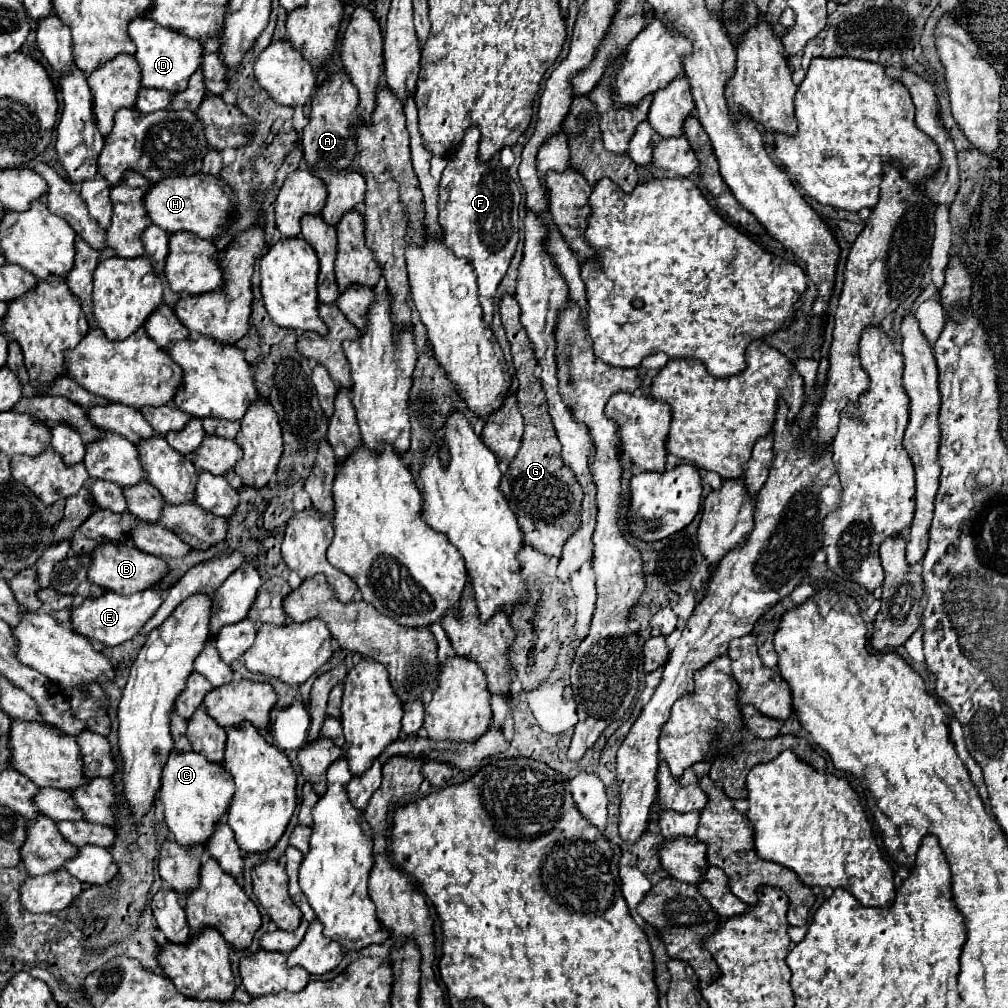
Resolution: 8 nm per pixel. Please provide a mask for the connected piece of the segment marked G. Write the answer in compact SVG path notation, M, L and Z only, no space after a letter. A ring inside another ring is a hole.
M504 295L500 299L500 319L506 329L506 337L512 345L512 359L514 359L514 369L518 377L516 401L524 417L524 435L522 435L522 445L514 461L508 465L508 471L502 475L500 489L510 509L516 513L518 525L524 533L524 543L532 545L544 555L560 557L564 541L580 525L580 499L584 493L576 477L572 475L572 471L562 463L560 441L556 437L552 419L548 415L542 385L536 377L538 363L532 351L532 343L524 327L520 325L518 315L520 315L520 307L516 303L516 297Z

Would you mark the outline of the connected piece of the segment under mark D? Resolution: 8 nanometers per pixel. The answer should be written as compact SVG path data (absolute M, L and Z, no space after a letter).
M138 17L130 21L128 35L134 39L136 45L136 61L140 65L142 75L142 87L154 87L154 89L166 89L170 93L184 91L188 85L190 75L200 67L200 41L190 39L186 35L180 35L172 29L160 27L148 17Z

